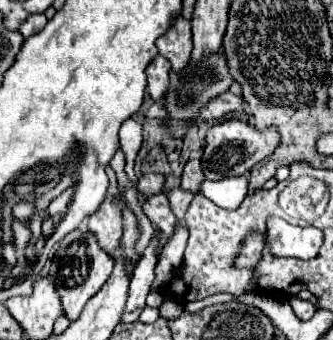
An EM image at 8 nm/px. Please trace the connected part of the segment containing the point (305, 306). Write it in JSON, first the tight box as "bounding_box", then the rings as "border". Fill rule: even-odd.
{"bounding_box":[288,296,316,320],"border":[[[288,296],[288,302],[290,302],[294,314],[296,314],[300,320],[310,320],[310,318],[314,316],[314,312],[316,312],[316,308],[314,308],[312,302],[300,300],[300,298],[296,298],[296,296]]]}

